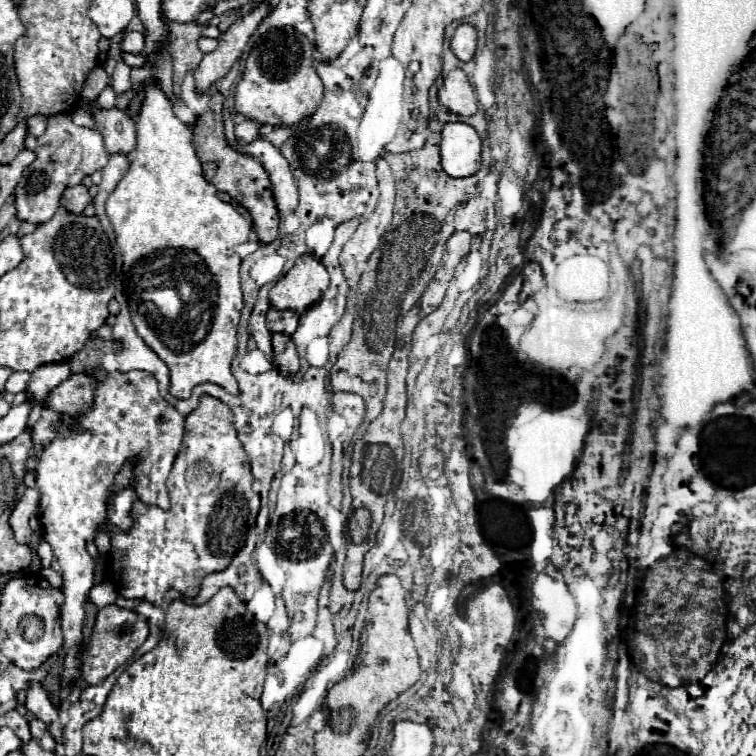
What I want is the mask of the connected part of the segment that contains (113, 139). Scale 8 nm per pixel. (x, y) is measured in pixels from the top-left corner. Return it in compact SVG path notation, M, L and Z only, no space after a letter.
M95 99L81 101L77 105L83 111L89 111L97 121L97 131L105 139L109 153L131 153L135 149L135 121L127 109L103 109L95 107Z

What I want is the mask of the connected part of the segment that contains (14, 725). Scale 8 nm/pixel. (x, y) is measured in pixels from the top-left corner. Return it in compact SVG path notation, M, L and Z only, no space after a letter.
M9 711L9 713L5 715L5 725L15 731L15 735L21 739L23 745L33 739L31 733L29 733L29 723L27 723L27 719L21 717L17 711Z

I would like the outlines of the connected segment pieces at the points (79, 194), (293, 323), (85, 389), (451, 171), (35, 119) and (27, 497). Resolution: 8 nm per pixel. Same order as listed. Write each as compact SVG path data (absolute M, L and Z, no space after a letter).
M75 185L75 187L67 187L63 191L63 197L61 197L61 205L71 211L71 213L83 213L83 209L91 203L91 195L87 191L87 187L83 185Z
M269 309L269 313L267 313L267 327L271 333L291 335L297 329L297 323L299 323L299 313L295 313L295 311Z
M73 373L67 381L51 391L47 397L47 407L75 417L79 411L85 411L93 399L97 379L91 373Z
M447 123L441 131L441 165L449 177L469 177L481 167L481 139L471 125Z
M33 115L33 117L29 117L29 119L27 119L29 133L31 133L33 137L41 137L41 135L45 133L45 129L47 129L47 121L49 121L49 117L43 117L43 115Z
M25 489L23 497L19 499L19 503L15 505L13 513L11 513L11 527L15 531L15 539L21 545L31 545L31 537L33 531L29 527L29 519L37 515L37 507L39 507L39 493L37 489Z

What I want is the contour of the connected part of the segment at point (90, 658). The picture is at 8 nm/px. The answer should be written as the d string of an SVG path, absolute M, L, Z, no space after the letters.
M107 605L107 607L99 609L97 621L93 627L93 635L91 635L91 643L83 657L83 667L81 667L85 681L89 685L103 683L119 665L123 665L135 653L135 649L139 645L145 643L147 635L149 635L149 625L135 611L127 611L117 605Z

